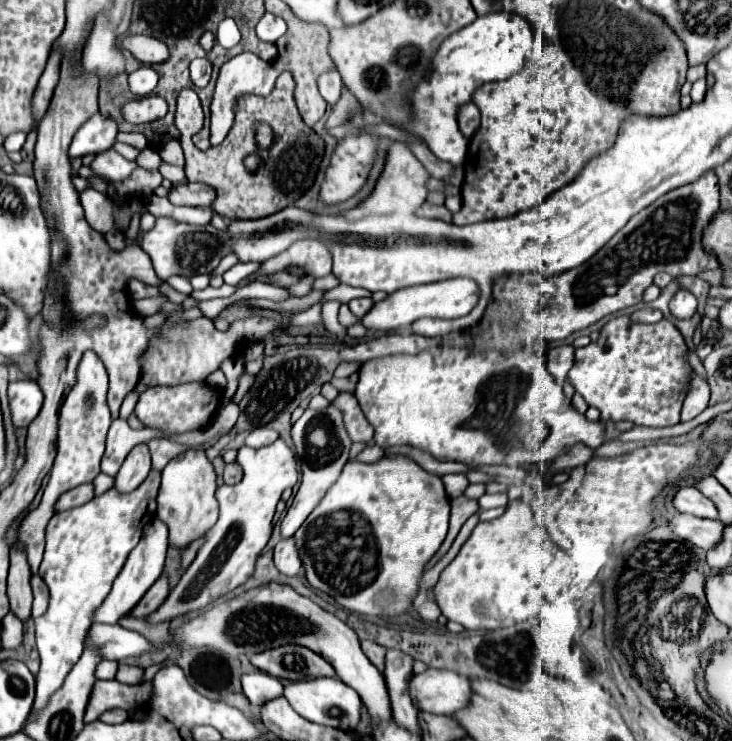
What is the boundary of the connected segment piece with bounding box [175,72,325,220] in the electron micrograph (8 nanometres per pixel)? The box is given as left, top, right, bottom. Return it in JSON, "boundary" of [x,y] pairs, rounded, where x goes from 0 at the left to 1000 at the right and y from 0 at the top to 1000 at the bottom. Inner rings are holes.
{"boundary":[[[387,97],[378,105],[376,121],[370,130],[332,128],[324,135],[321,162],[305,194],[275,205],[266,200],[261,184],[275,175],[277,146],[266,121],[253,121],[242,132],[239,170],[247,178],[247,197],[253,205],[253,227],[258,246],[277,246],[294,254],[296,270],[291,283],[305,294],[316,297],[337,297],[337,294],[362,294],[376,289],[398,275],[403,275],[417,256],[422,256],[430,246],[433,229],[439,224],[444,208],[444,189],[433,184],[411,159],[403,140],[403,108],[398,97]],[[362,165],[373,173],[373,194],[367,200],[354,200],[348,189],[348,167]],[[340,205],[351,205],[359,213],[359,221],[348,232],[337,232],[332,224],[332,213]],[[384,216],[384,224],[381,224]],[[384,256],[384,262],[381,262]]]}

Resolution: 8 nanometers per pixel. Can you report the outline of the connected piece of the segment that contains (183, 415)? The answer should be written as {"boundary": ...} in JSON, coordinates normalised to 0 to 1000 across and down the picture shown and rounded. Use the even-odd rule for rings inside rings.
{"boundary":[[[261,516],[261,518],[245,518],[245,521],[209,521],[190,534],[183,559],[187,559],[193,570],[198,570],[198,575],[220,578],[234,586],[247,586],[247,583],[280,578],[283,570],[296,556],[299,540],[302,540],[299,524],[283,521],[280,516]]]}

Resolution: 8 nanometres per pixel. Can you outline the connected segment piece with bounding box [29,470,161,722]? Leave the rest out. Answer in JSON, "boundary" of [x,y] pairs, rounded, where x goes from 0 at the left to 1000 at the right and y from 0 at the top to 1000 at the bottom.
{"boundary":[[[206,634],[201,648],[182,664],[168,667],[152,659],[113,683],[72,694],[67,702],[64,737],[53,777],[61,783],[70,799],[70,810],[64,826],[48,834],[48,861],[56,885],[56,901],[51,910],[51,939],[40,974],[45,974],[51,961],[67,950],[70,939],[86,926],[100,896],[111,888],[113,864],[119,848],[124,845],[124,826],[130,826],[130,821],[135,821],[135,815],[146,807],[152,788],[173,758],[176,745],[190,734],[204,675],[214,669],[219,650],[220,638]]]}

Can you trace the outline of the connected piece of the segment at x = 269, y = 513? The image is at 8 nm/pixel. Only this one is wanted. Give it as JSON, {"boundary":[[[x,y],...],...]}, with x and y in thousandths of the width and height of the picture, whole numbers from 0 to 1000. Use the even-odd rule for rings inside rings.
{"boundary":[[[381,591],[362,605],[327,605],[324,626],[332,632],[332,648],[321,656],[296,659],[299,702],[277,721],[277,734],[253,769],[245,788],[234,796],[234,804],[223,812],[217,826],[206,829],[206,837],[223,839],[245,829],[283,818],[305,802],[329,791],[348,769],[354,745],[365,737],[373,715],[376,683],[384,675],[387,661],[400,659],[411,645],[411,632],[403,610]]]}

